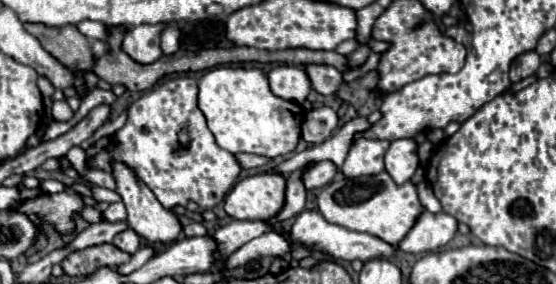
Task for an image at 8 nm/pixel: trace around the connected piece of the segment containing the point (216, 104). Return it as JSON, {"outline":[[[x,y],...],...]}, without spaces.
{"outline":[[[214,67],[198,83],[198,107],[206,117],[216,143],[230,153],[254,153],[268,159],[288,155],[300,141],[304,109],[298,103],[272,95],[268,77],[252,67]]]}

